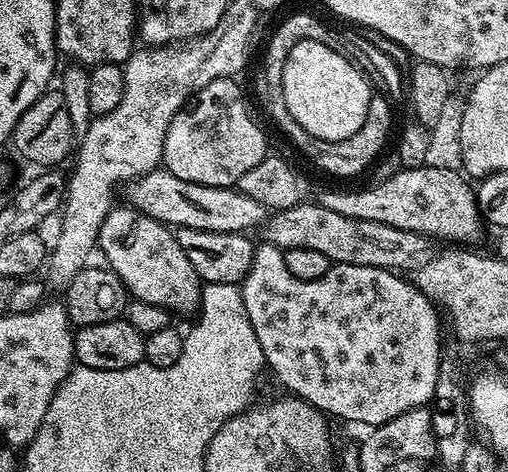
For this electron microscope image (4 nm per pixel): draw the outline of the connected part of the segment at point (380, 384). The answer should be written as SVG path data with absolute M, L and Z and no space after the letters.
M262 242L255 245L252 256L252 268L248 268L246 279L240 283L244 296L244 309L248 312L248 320L252 320L252 332L256 332L256 340L260 340L260 348L264 352L264 360L268 370L278 377L278 382L283 386L283 391L303 398L309 406L314 406L331 419L343 418L346 422L359 422L362 426L377 428L383 426L388 420L396 420L404 412L412 412L416 408L426 406L436 392L436 380L440 372L440 364L444 357L442 351L442 326L438 323L440 311L424 292L414 287L413 281L406 282L401 273L375 266L357 266L344 264L343 266L331 265L330 271L320 280L296 280L292 272L288 272L288 264L284 264L284 253L272 244Z

